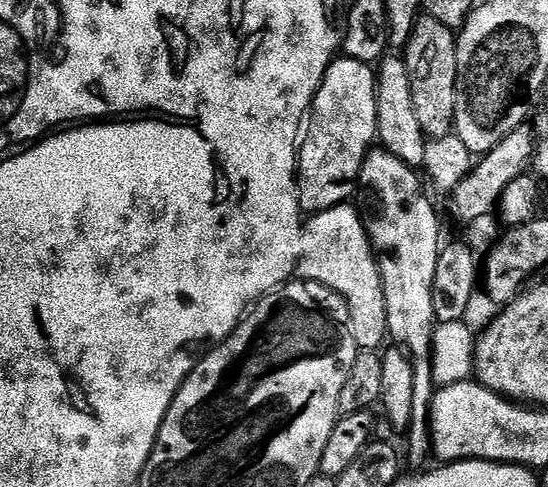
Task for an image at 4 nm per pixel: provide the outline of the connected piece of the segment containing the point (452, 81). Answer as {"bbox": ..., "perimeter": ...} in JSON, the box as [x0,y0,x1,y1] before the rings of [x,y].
{"bbox":[402,16,458,139],"perimeter":[[[427,16],[416,19],[414,32],[402,51],[406,68],[410,72],[410,88],[414,92],[414,112],[418,124],[422,124],[429,139],[445,137],[453,133],[458,109],[458,48],[457,31],[452,30],[442,20]]]}

